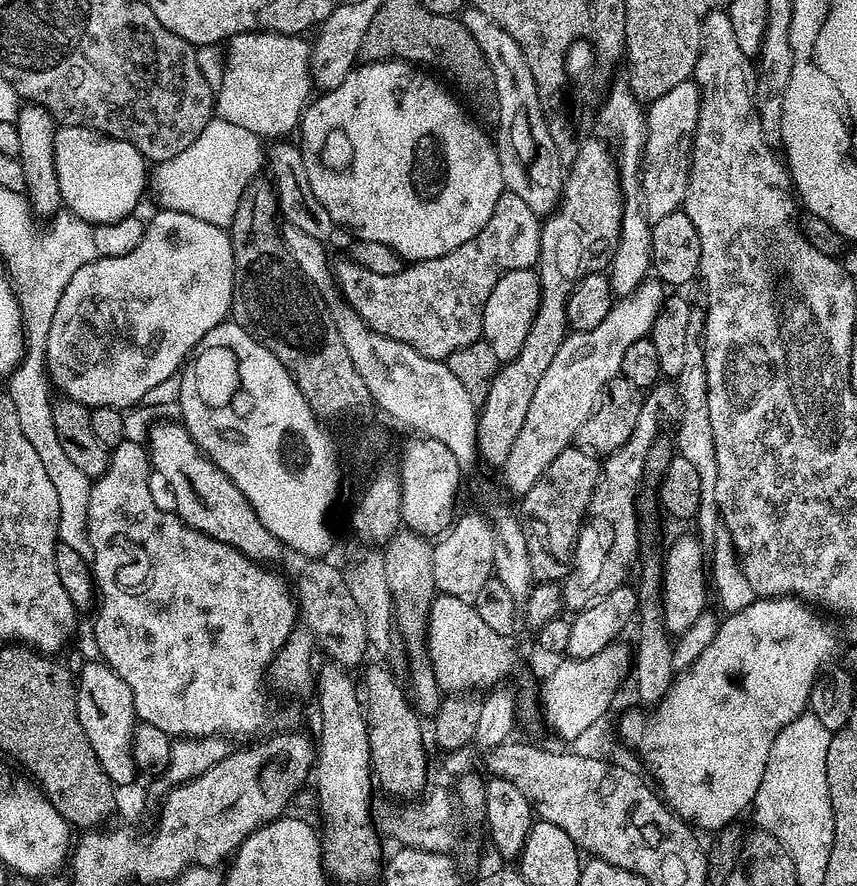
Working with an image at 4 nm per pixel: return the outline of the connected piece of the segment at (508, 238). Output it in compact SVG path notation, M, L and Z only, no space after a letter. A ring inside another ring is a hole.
M505 192L490 214L490 222L470 242L462 242L458 250L433 260L409 263L398 274L374 274L350 258L337 263L334 275L344 299L378 334L406 342L418 354L431 360L447 361L454 350L470 346L481 339L482 314L490 290L510 270L532 268L539 258L541 221L522 198Z

